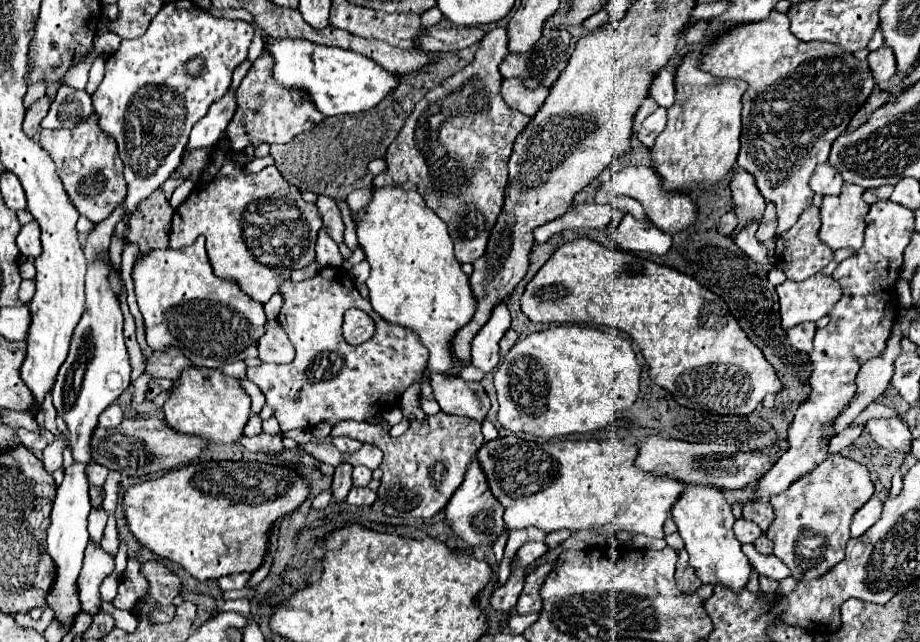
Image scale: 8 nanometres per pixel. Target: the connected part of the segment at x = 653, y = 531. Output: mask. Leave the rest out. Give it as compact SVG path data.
M509 435L485 443L477 459L487 475L493 497L505 507L507 529L531 525L543 531L603 527L614 533L612 547L617 547L615 534L619 531L661 539L671 505L685 487L671 477L657 477L637 469L637 451L637 445L623 445L621 439L537 443Z

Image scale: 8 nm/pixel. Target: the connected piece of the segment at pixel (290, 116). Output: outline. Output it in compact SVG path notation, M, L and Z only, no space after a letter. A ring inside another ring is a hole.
M261 55L245 79L241 81L237 89L237 111L233 121L227 127L227 139L231 141L233 151L243 151L247 145L261 145L261 143L289 143L295 135L313 129L323 121L323 113L315 109L315 103L299 89L281 89L281 85L273 79L273 59L267 59L267 55ZM291 93L299 93L299 103L293 99ZM285 97L285 99L281 99Z

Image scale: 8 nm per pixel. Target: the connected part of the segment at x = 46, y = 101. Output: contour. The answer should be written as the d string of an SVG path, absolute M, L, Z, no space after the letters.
M45 95L45 97L41 97L39 101L35 101L35 103L27 109L25 123L23 123L23 131L25 131L29 137L33 137L33 135L37 133L41 119L43 119L43 117L47 115L47 111L49 111L49 105L51 105L51 99Z

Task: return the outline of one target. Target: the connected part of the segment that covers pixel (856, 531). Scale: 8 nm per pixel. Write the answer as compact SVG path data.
M871 497L871 499L855 513L853 523L851 523L851 535L853 535L853 537L859 537L859 535L863 535L871 525L875 525L875 521L881 517L881 509L883 509L881 501L875 499L875 497Z

